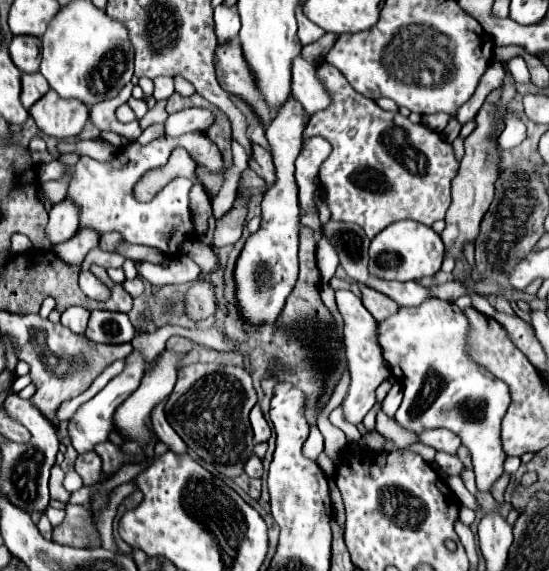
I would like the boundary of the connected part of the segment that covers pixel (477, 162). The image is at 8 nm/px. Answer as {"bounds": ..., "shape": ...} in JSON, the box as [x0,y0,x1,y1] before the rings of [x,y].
{"bounds":[441,89,501,259],"shape":[[[495,89],[487,95],[483,107],[479,109],[475,121],[477,121],[477,129],[465,139],[465,157],[461,159],[461,167],[459,167],[459,173],[457,177],[453,179],[451,183],[451,207],[447,211],[447,217],[445,217],[445,231],[441,233],[443,237],[443,243],[445,243],[445,249],[447,249],[447,257],[451,259],[459,259],[465,251],[465,245],[471,243],[475,245],[477,237],[479,237],[479,223],[483,221],[483,213],[487,213],[487,209],[491,207],[491,201],[493,201],[493,193],[495,193],[495,181],[497,181],[497,169],[495,169],[495,149],[491,147],[491,143],[487,141],[489,135],[491,135],[491,129],[493,129],[493,113],[495,113],[495,101],[499,99],[501,91]]]}

